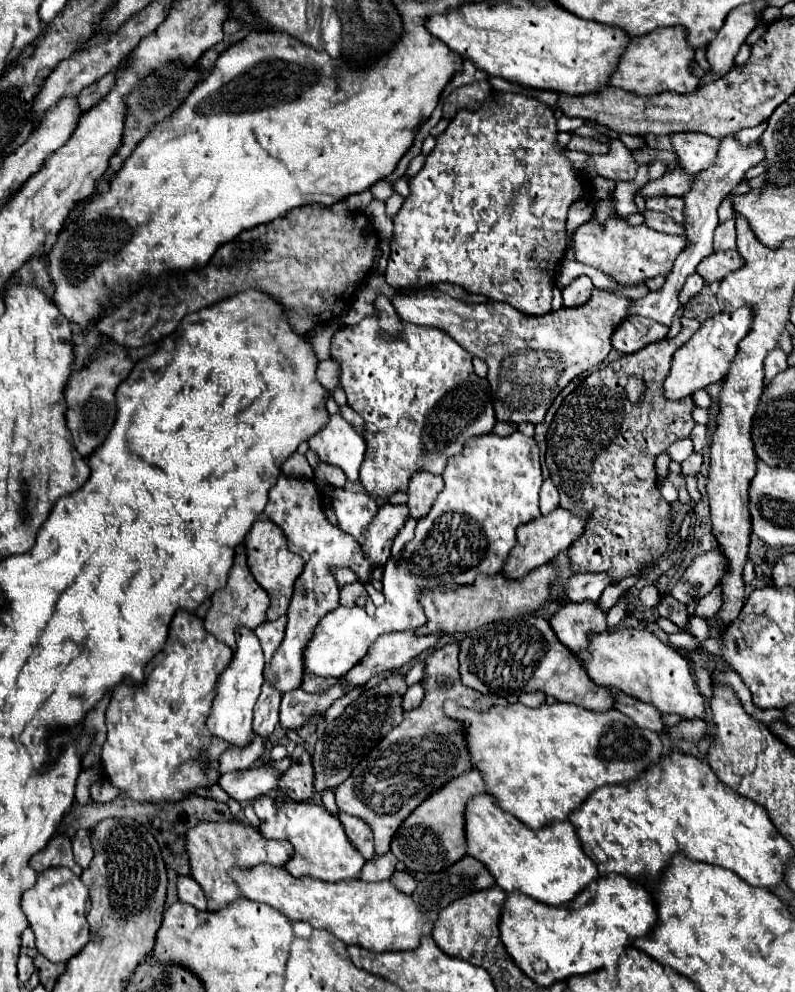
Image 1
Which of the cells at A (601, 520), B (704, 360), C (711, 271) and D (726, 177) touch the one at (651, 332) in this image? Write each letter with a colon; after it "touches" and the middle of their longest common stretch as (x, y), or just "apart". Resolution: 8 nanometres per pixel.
A: touches (646, 345)
B: apart
C: apart
D: touches (652, 317)

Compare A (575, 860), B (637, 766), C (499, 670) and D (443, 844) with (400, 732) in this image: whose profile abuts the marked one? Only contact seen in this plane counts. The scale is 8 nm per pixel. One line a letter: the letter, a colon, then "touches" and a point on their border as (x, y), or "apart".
A: apart
B: touches (459, 723)
C: touches (460, 673)
D: touches (425, 800)

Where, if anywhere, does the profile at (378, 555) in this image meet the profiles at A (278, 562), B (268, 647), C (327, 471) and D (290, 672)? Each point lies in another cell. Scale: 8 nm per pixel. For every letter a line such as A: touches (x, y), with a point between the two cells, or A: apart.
A: apart
B: apart
C: apart
D: touches (364, 554)

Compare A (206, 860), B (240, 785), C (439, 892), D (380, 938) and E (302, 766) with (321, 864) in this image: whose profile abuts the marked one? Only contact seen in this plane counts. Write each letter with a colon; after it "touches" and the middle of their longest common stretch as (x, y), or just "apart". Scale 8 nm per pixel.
A: touches (281, 839)
B: touches (261, 795)
C: apart
D: touches (316, 877)
E: touches (297, 800)

